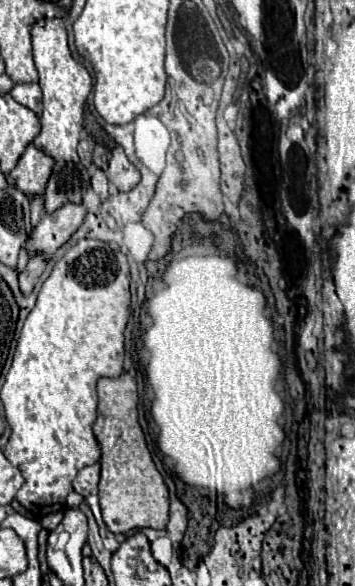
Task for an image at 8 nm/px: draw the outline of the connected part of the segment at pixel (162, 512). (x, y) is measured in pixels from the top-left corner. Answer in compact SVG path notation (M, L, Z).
M123 372L119 378L101 378L97 392L101 416L93 426L93 434L101 448L99 504L103 522L113 534L125 534L135 528L165 528L169 522L169 490L155 468L139 426L137 382Z

